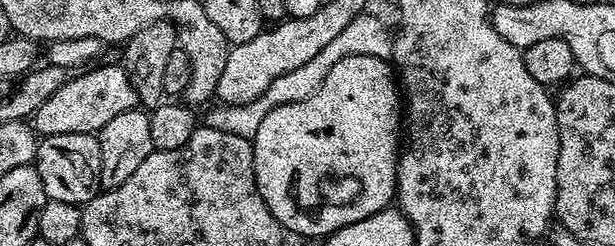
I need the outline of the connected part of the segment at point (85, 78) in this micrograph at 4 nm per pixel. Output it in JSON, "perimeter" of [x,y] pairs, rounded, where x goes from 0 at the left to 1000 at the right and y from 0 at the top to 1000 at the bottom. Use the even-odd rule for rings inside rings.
{"perimeter":[[[198,260],[151,276],[154,272],[130,293],[130,313],[117,309],[106,337],[106,354],[99,354],[99,370],[88,374],[86,386],[80,386],[80,402],[73,402],[73,419],[67,419],[54,480],[59,545],[70,557],[114,541],[159,545],[161,528],[171,516],[171,500],[177,500],[177,484],[197,467],[197,451],[221,439],[223,398],[216,370],[216,337]]]}

